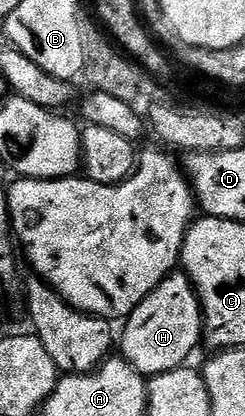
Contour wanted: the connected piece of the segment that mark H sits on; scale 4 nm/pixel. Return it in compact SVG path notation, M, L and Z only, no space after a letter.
M170 274L133 309L124 326L125 335L122 338L120 335L119 350L140 374L156 376L182 369L193 349L203 342L203 307L189 275Z

